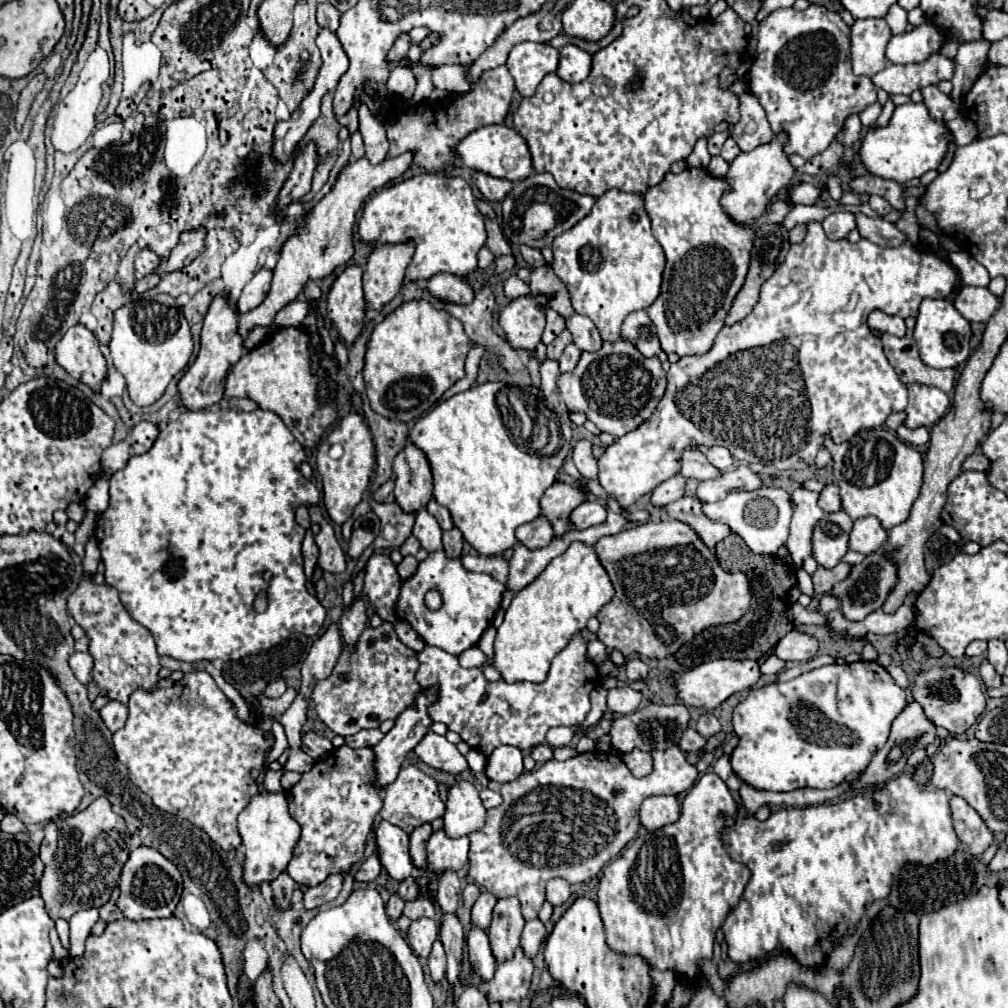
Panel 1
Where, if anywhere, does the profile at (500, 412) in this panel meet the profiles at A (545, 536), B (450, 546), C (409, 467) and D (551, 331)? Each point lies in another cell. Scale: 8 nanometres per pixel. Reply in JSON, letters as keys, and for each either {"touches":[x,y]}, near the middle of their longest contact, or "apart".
{"A":{"touches":[523,524]},"B":{"touches":[461,534]},"C":{"touches":[429,464]},"D":"apart"}

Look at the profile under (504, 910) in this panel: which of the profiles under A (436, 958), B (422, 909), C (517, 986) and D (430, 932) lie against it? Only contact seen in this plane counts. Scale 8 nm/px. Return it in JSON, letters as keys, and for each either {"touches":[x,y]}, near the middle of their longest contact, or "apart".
{"A":"apart","B":"apart","C":{"touches":[511,957]},"D":"apart"}

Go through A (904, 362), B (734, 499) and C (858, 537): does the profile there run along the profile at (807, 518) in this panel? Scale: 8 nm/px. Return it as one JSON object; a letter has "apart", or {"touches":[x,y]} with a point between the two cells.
{"A":"apart","B":{"touches":[788,528]},"C":"apart"}

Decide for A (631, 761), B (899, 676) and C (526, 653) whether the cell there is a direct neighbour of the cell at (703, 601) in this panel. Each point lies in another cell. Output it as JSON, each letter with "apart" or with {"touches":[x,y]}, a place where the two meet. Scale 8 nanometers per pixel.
{"A":"apart","B":"apart","C":{"touches":[609,579]}}

